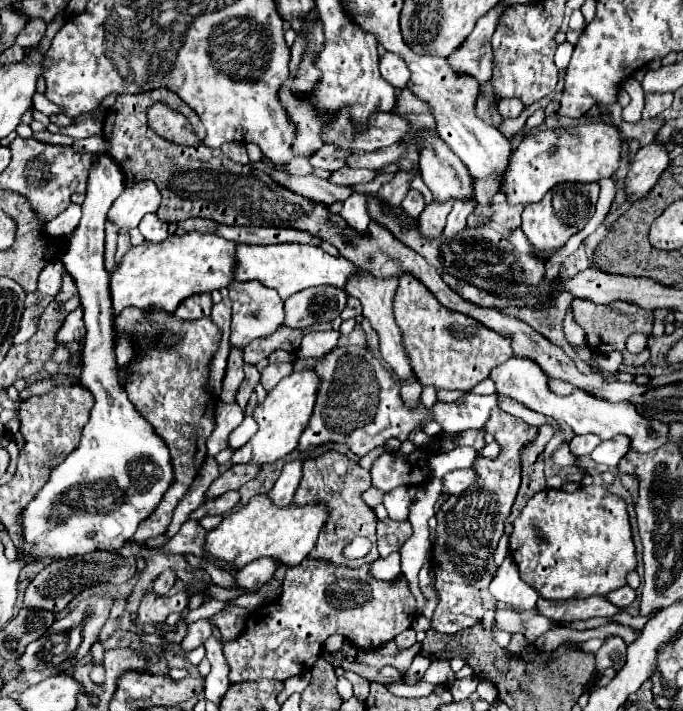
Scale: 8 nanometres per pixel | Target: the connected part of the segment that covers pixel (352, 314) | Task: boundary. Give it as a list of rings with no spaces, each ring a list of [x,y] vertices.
[[[348,298],[348,304],[346,304],[346,308],[342,310],[342,320],[348,320],[348,318],[356,318],[358,314],[362,312],[362,304],[360,304],[360,300],[356,300],[356,298]]]

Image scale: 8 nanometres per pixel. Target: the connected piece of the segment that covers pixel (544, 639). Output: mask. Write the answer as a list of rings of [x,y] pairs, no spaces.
[[[604,624],[600,628],[586,629],[583,631],[566,627],[557,627],[545,632],[535,642],[535,647],[541,652],[552,652],[566,642],[586,642],[589,639],[606,639],[611,635],[622,636],[626,644],[632,644],[636,640],[636,632],[630,626],[620,626],[620,624]]]

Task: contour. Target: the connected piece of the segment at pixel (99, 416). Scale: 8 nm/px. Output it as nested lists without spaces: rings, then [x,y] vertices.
[[[106,154],[100,156],[88,178],[82,220],[70,234],[68,248],[62,256],[64,270],[72,276],[78,288],[86,322],[82,386],[92,392],[96,404],[90,422],[82,432],[80,446],[50,472],[46,486],[30,500],[30,504],[24,506],[24,544],[16,548],[16,556],[26,564],[42,560],[72,560],[96,550],[118,550],[132,540],[138,524],[156,510],[174,480],[168,448],[150,428],[148,420],[144,420],[134,404],[130,404],[126,390],[118,382],[118,366],[114,360],[112,300],[108,288],[110,274],[104,270],[104,224],[106,212],[122,190],[124,176],[118,164]]]

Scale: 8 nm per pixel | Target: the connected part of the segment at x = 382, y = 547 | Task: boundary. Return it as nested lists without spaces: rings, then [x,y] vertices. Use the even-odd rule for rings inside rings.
[[[392,518],[378,520],[378,552],[382,558],[400,550],[400,546],[412,536],[410,522],[396,522]]]

